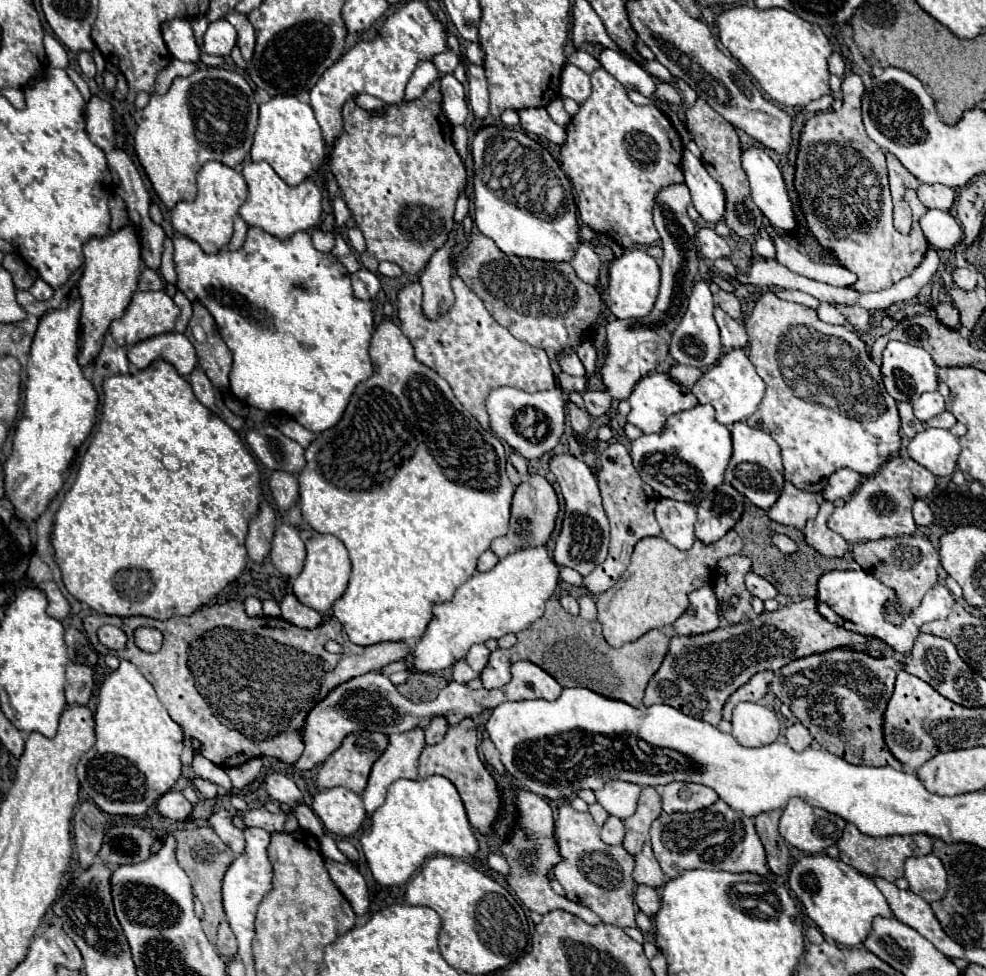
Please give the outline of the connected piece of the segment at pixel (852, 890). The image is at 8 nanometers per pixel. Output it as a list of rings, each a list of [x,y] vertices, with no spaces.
[[[808,855],[802,857],[788,875],[790,889],[806,907],[808,917],[820,927],[824,937],[836,941],[838,945],[856,947],[872,931],[874,917],[892,917],[892,911],[880,893],[880,889],[854,867],[832,859],[828,855]]]

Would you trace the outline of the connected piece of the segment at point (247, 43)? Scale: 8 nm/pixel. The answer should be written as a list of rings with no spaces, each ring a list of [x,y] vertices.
[[[232,11],[228,17],[226,17],[238,31],[238,47],[242,51],[242,57],[246,61],[252,59],[252,53],[254,53],[254,43],[256,43],[256,33],[254,33],[254,27],[252,23],[248,21],[246,15],[238,13],[238,11]]]

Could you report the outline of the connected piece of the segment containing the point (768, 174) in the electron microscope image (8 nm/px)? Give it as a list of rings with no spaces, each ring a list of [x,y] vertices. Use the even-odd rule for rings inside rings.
[[[750,145],[750,147],[744,147],[742,149],[742,169],[748,177],[748,183],[750,183],[750,191],[752,191],[752,199],[754,203],[758,205],[758,209],[768,217],[768,221],[786,231],[786,233],[792,233],[796,229],[796,215],[792,211],[792,205],[790,205],[790,199],[786,195],[786,185],[784,185],[784,177],[778,169],[778,165],[770,159],[770,155],[756,147],[756,145]]]

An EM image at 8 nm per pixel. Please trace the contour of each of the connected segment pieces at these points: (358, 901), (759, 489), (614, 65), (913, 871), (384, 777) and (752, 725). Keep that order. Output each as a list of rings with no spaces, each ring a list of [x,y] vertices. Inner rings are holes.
[[[324,859],[324,867],[328,869],[328,875],[332,877],[334,885],[340,889],[340,893],[346,897],[346,901],[352,905],[356,915],[368,913],[368,889],[364,883],[364,877],[356,871],[354,865],[350,863],[336,863]]]
[[[744,421],[734,423],[730,427],[734,453],[726,469],[726,481],[740,491],[752,505],[768,511],[780,497],[784,487],[784,467],[782,467],[782,455],[778,443],[764,431],[754,429],[746,425]]]
[[[604,49],[600,53],[600,63],[602,67],[612,73],[628,91],[638,91],[648,99],[656,99],[654,97],[654,89],[656,83],[652,79],[650,73],[646,73],[638,63],[634,63],[632,59],[626,59],[624,55],[620,55],[618,51],[612,49]]]
[[[936,855],[910,857],[906,861],[906,881],[910,883],[910,891],[926,899],[928,903],[938,901],[946,893],[946,871]]]
[[[412,729],[408,733],[390,735],[388,749],[372,765],[368,785],[362,793],[364,801],[384,801],[386,789],[396,779],[418,777],[418,755],[424,749],[424,731]]]
[[[740,703],[732,711],[732,737],[744,747],[762,747],[774,743],[780,735],[780,723],[774,711],[758,703]]]

